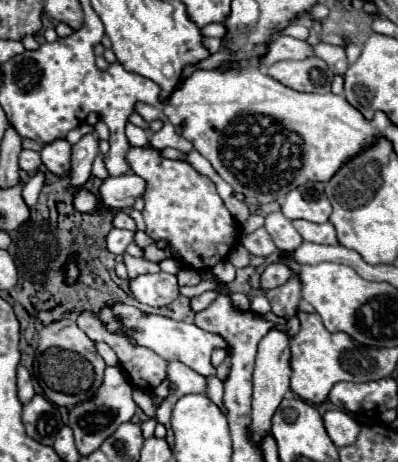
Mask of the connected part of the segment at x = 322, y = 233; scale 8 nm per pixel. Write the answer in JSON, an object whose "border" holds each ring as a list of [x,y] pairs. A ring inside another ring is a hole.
{"border":[[[295,219],[293,227],[299,231],[299,235],[305,241],[311,243],[323,243],[323,245],[337,245],[337,235],[335,235],[335,227],[331,223],[311,223],[305,219]]]}

